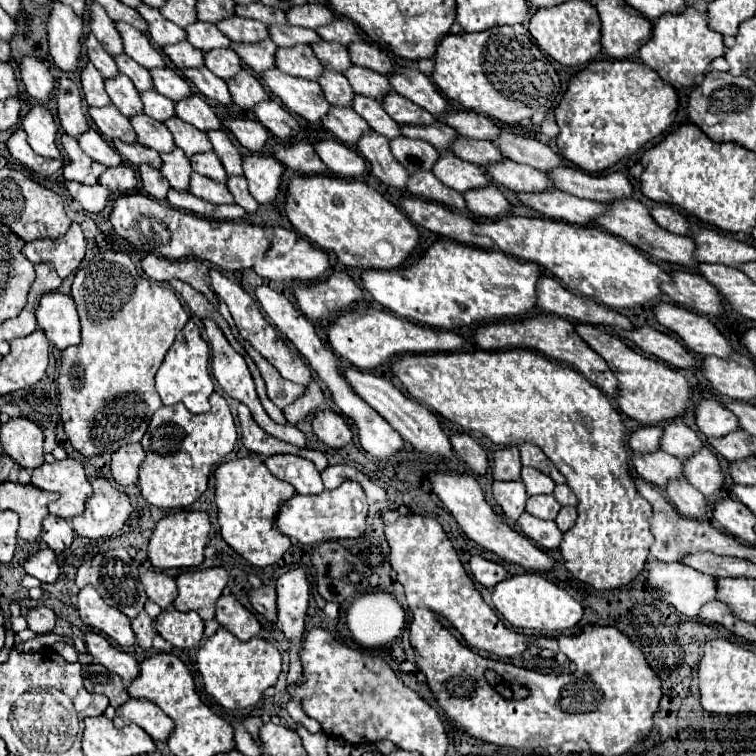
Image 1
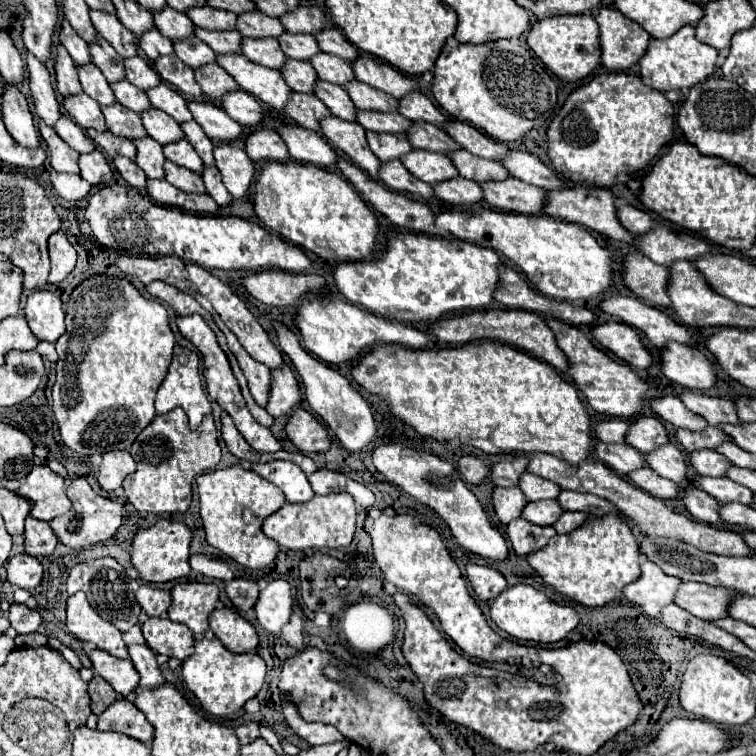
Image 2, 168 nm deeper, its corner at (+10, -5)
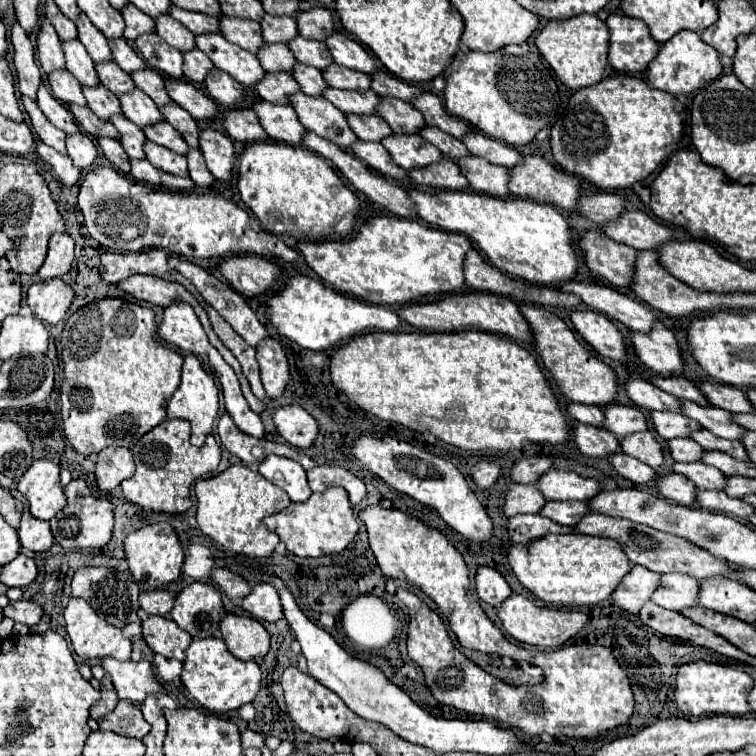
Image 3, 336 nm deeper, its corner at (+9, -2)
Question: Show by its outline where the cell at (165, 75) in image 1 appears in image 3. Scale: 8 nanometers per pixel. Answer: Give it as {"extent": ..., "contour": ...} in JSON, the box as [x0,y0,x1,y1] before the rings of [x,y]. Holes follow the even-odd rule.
{"extent":[109,39,145,73],"contour":[[[109,39],[109,49],[113,53],[113,61],[127,73],[143,69],[145,63],[143,59],[133,51],[133,47],[125,39]]]}

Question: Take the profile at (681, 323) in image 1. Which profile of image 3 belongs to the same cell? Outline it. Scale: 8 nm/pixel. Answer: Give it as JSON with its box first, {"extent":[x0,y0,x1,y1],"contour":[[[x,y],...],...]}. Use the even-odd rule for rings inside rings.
{"extent":[559,281,657,333],"contour":[[[567,281],[559,287],[559,291],[571,291],[575,293],[589,309],[603,313],[609,319],[615,319],[623,323],[625,327],[633,331],[647,333],[657,317],[651,313],[651,309],[623,293],[617,293],[615,289],[609,289],[605,285],[597,285],[591,281]]]}

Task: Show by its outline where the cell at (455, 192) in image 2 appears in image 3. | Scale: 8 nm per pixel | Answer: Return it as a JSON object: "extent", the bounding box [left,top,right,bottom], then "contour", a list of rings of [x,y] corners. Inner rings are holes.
{"extent":[407,161,467,191],"contour":[[[437,161],[419,169],[411,169],[407,171],[409,177],[419,183],[419,185],[429,185],[435,189],[453,189],[453,191],[461,191],[467,189],[467,181],[465,177],[461,177],[461,171],[457,169],[457,165],[453,161]]]}

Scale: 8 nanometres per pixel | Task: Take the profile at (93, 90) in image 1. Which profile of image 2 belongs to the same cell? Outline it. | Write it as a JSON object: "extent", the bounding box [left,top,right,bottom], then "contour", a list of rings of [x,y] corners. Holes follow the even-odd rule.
{"extent":[56,46,82,98],"contour":[[[58,46],[56,50],[56,88],[64,98],[70,98],[82,92],[82,86],[78,80],[78,68],[62,46]]]}

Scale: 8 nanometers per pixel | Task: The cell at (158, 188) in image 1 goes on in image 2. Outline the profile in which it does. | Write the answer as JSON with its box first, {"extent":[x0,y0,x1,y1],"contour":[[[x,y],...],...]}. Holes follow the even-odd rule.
{"extent":[114,156,146,192],"contour":[[[120,156],[120,158],[114,158],[114,166],[116,166],[116,170],[120,172],[120,176],[122,176],[132,188],[136,188],[136,190],[140,190],[140,192],[146,192],[146,176],[144,176],[144,172],[136,166],[136,162]]]}

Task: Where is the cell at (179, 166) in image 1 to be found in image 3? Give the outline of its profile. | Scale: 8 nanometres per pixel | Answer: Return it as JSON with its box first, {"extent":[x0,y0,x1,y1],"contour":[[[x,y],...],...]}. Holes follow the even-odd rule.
{"extent":[109,115,147,159],"contour":[[[111,115],[109,117],[109,121],[115,125],[115,129],[119,131],[119,143],[123,145],[123,149],[125,149],[125,153],[129,155],[129,157],[137,157],[137,159],[145,159],[145,153],[143,153],[143,143],[147,141],[145,139],[145,135],[143,135],[143,131],[137,127],[137,125],[133,125],[127,117],[123,117],[123,115]]]}

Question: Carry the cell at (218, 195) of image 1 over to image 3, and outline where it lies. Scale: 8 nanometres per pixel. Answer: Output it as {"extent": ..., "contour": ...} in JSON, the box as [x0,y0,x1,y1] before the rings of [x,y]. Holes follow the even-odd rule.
{"extent":[143,141,189,177],"contour":[[[145,141],[145,147],[143,149],[145,149],[145,157],[153,165],[157,165],[159,169],[165,169],[169,173],[177,173],[179,177],[189,175],[187,169],[185,169],[185,155],[179,155],[175,151],[169,151],[169,149],[153,143],[153,141]]]}

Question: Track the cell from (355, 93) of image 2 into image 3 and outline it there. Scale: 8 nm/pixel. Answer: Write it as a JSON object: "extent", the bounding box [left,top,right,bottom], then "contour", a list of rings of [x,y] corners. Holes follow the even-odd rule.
{"extent":[321,63,369,91],"contour":[[[331,63],[321,73],[323,73],[323,79],[327,81],[327,85],[331,85],[331,87],[355,89],[355,91],[369,89],[369,75],[365,75],[357,69],[349,69],[349,67],[341,67],[337,63]]]}

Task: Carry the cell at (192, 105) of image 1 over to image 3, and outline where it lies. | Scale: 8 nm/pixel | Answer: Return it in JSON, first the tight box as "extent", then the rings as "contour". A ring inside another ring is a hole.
{"extent":[131,67,171,105],"contour":[[[149,67],[139,69],[139,71],[131,73],[131,79],[133,79],[133,83],[135,83],[139,89],[143,89],[157,105],[163,105],[163,103],[169,103],[169,101],[171,101],[169,95],[165,93],[163,77],[161,77],[161,73],[157,73],[155,69],[149,69]]]}

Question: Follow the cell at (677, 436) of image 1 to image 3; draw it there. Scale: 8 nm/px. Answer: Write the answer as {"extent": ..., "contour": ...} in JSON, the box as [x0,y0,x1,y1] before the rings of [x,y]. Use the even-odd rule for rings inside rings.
{"extent":[603,403,647,437],"contour":[[[609,403],[609,407],[605,407],[603,427],[611,431],[615,437],[625,437],[629,433],[647,431],[647,421],[637,407]]]}

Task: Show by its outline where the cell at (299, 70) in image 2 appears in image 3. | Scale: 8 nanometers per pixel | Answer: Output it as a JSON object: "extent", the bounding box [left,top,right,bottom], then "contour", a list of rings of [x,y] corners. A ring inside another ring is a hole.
{"extent":[255,43,295,73],"contour":[[[263,43],[255,55],[265,71],[289,73],[289,69],[295,65],[295,57],[289,53],[289,47],[285,43]]]}

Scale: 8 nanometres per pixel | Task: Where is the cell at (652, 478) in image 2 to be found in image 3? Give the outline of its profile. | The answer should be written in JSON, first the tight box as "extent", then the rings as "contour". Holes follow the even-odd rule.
{"extent":[609,451,657,483],"contour":[[[621,451],[613,453],[613,457],[609,457],[609,461],[621,477],[625,477],[633,483],[649,483],[649,481],[655,481],[655,477],[657,477],[657,473],[649,465],[645,465]]]}

